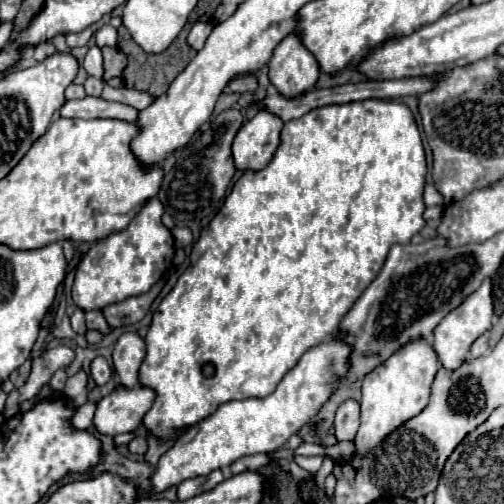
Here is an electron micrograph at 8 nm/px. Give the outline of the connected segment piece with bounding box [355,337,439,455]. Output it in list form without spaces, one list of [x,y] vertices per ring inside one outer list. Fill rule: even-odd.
[[[419,337],[405,343],[387,361],[365,375],[361,397],[361,427],[355,437],[357,453],[365,455],[371,447],[381,445],[381,441],[393,429],[397,429],[397,425],[401,425],[401,421],[407,421],[409,417],[415,417],[417,413],[421,413],[421,409],[425,409],[431,393],[431,383],[437,373],[437,363],[439,359],[433,345],[427,339]]]

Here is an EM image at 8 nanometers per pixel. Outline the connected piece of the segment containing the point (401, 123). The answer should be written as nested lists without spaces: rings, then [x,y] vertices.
[[[365,99],[343,105],[325,105],[305,113],[299,119],[291,119],[285,123],[281,131],[281,145],[275,151],[271,163],[261,171],[245,171],[231,193],[227,195],[219,213],[211,219],[211,223],[201,231],[199,241],[193,245],[191,263],[185,273],[177,279],[177,285],[167,293],[167,297],[159,303],[153,313],[153,321],[149,333],[145,337],[147,357],[139,371],[139,381],[145,387],[155,389],[157,397],[153,407],[147,411],[143,423],[145,427],[159,439],[165,439],[185,427],[195,425],[197,421],[215,413],[215,409],[225,401],[247,399],[247,397],[265,397],[275,391],[283,375],[297,365],[301,355],[313,345],[321,343],[327,335],[339,329],[341,319],[353,307],[353,303],[361,297],[361,293],[369,287],[369,283],[377,277],[379,269],[385,263],[389,247],[399,243],[407,245],[415,233],[419,233],[425,225],[423,211],[423,189],[425,189],[425,151],[423,141],[415,123],[411,109],[401,101],[383,101],[383,99]]]

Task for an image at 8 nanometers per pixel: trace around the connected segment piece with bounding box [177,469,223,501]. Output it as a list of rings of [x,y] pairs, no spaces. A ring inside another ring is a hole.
[[[217,469],[217,471],[209,473],[209,475],[203,475],[203,477],[195,477],[195,479],[183,481],[183,483],[177,487],[177,495],[179,495],[181,501],[185,501],[185,499],[197,497],[197,495],[201,495],[201,493],[205,493],[205,491],[215,489],[221,481],[223,481],[223,473]]]

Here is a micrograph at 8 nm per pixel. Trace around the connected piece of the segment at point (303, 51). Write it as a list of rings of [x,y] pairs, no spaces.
[[[289,33],[273,51],[269,79],[279,93],[305,93],[319,79],[319,63],[301,43],[299,33]]]

